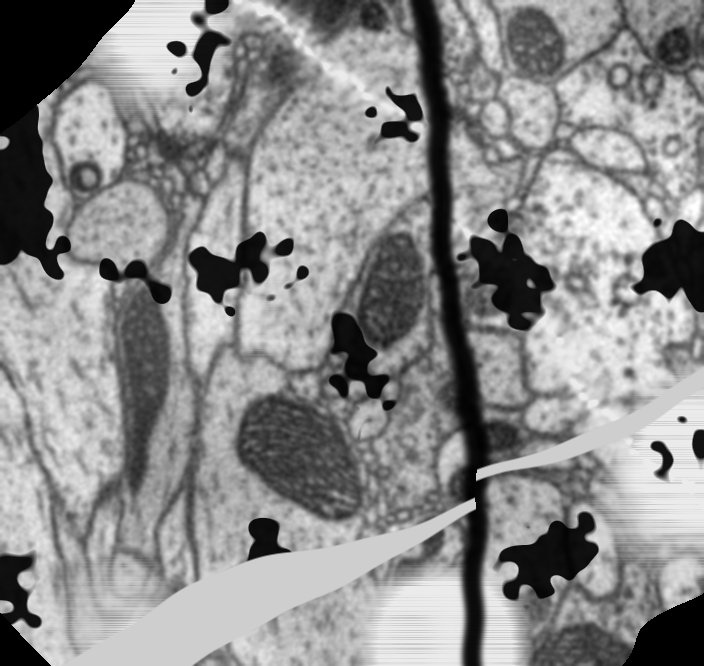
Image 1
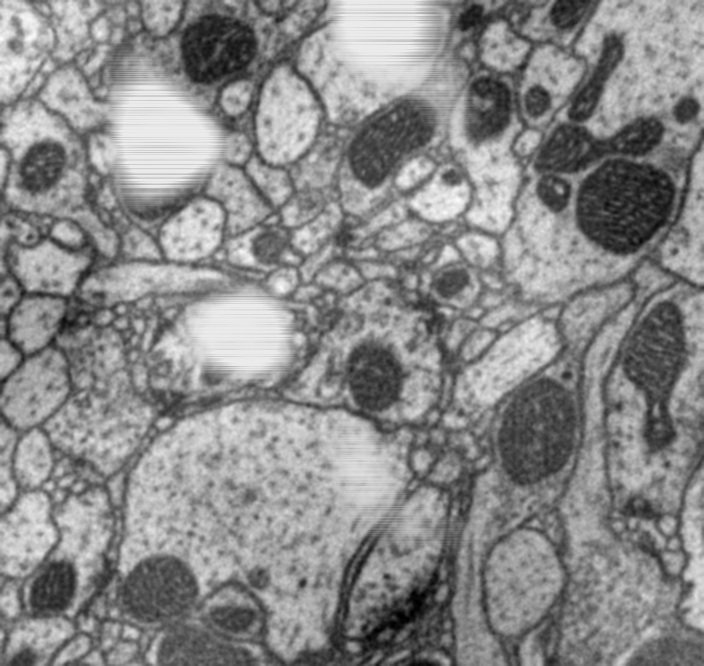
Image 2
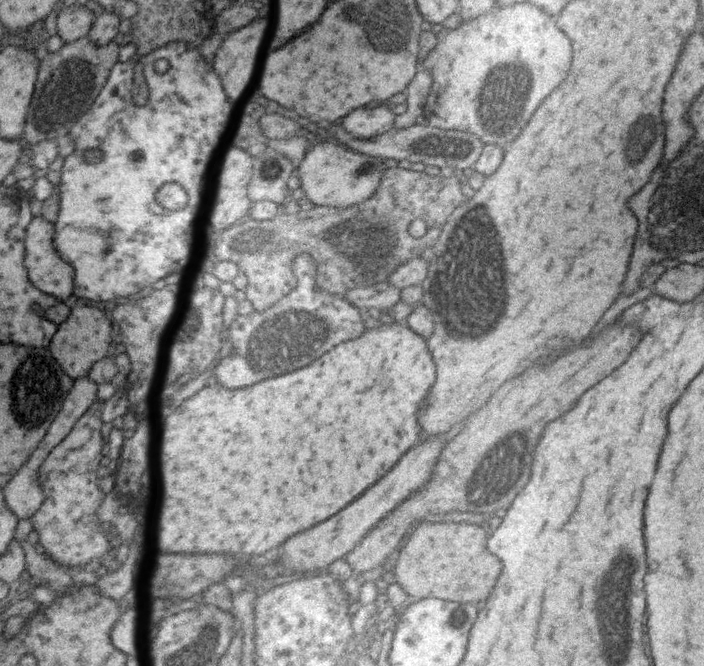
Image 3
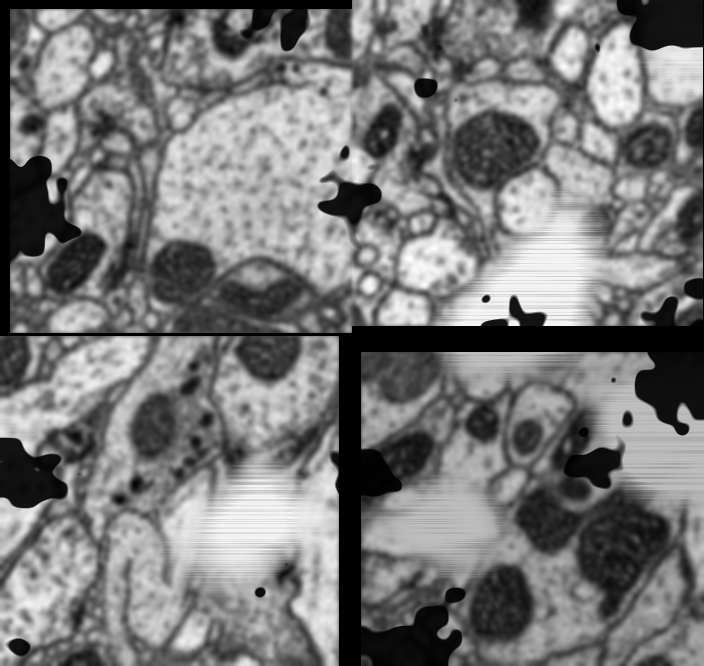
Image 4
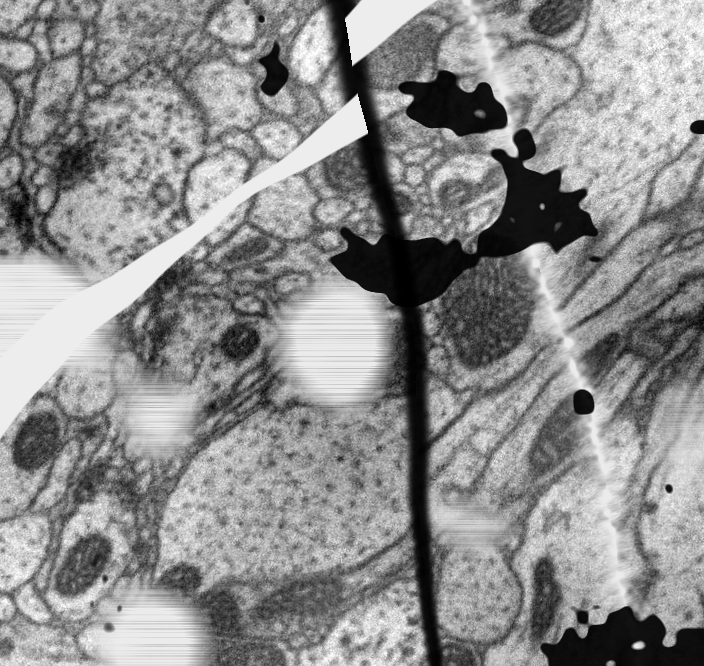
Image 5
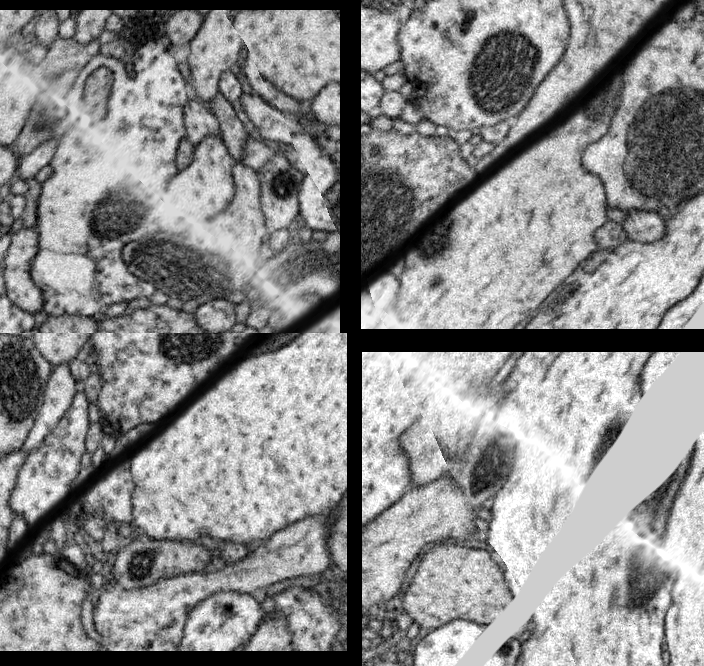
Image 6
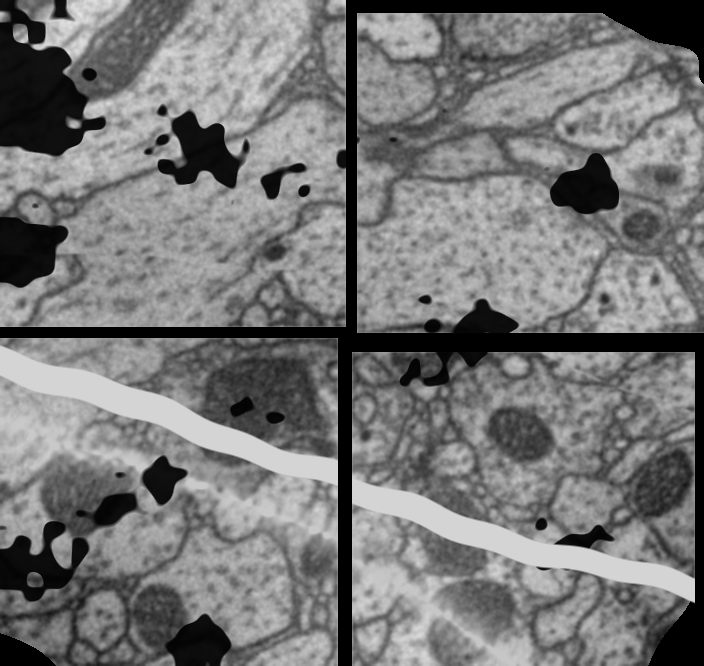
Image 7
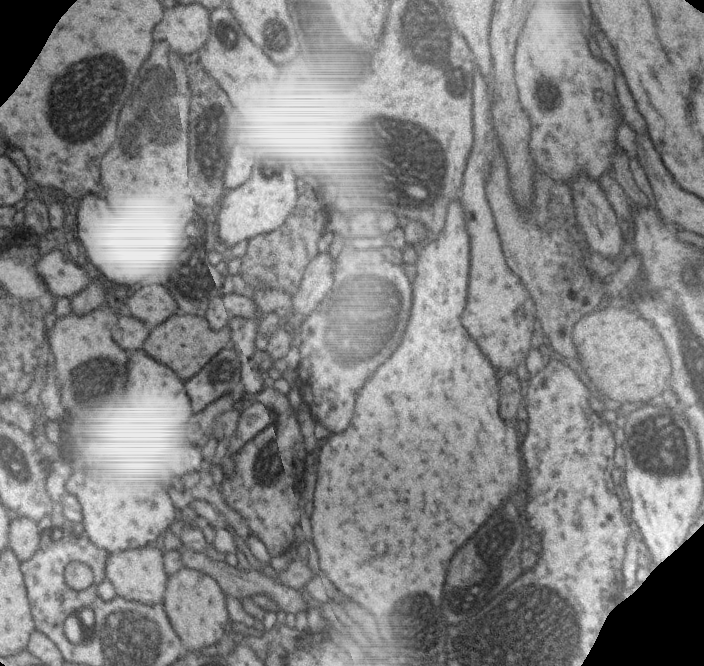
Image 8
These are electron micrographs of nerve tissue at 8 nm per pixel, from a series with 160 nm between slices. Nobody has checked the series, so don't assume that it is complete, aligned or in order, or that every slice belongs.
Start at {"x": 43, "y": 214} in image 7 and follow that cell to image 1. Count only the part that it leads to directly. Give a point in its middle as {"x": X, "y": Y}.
{"x": 129, "y": 571}

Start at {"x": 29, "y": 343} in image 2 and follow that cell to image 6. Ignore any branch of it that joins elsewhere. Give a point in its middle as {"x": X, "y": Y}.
{"x": 19, "y": 287}

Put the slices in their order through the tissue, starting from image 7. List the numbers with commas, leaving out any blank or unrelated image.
7, 6, 3, 1, 5, 8, 4, 2

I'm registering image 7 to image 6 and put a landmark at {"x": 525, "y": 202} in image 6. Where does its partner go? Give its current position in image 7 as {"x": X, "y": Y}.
{"x": 138, "y": 272}

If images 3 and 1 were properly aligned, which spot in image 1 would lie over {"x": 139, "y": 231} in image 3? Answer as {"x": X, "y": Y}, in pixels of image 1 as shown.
{"x": 570, "y": 232}

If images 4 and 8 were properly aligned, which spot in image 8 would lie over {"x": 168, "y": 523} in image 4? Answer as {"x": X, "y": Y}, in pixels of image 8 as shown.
{"x": 625, "y": 288}

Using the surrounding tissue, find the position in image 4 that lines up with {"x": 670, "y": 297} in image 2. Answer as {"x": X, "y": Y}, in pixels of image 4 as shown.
{"x": 665, "y": 637}

